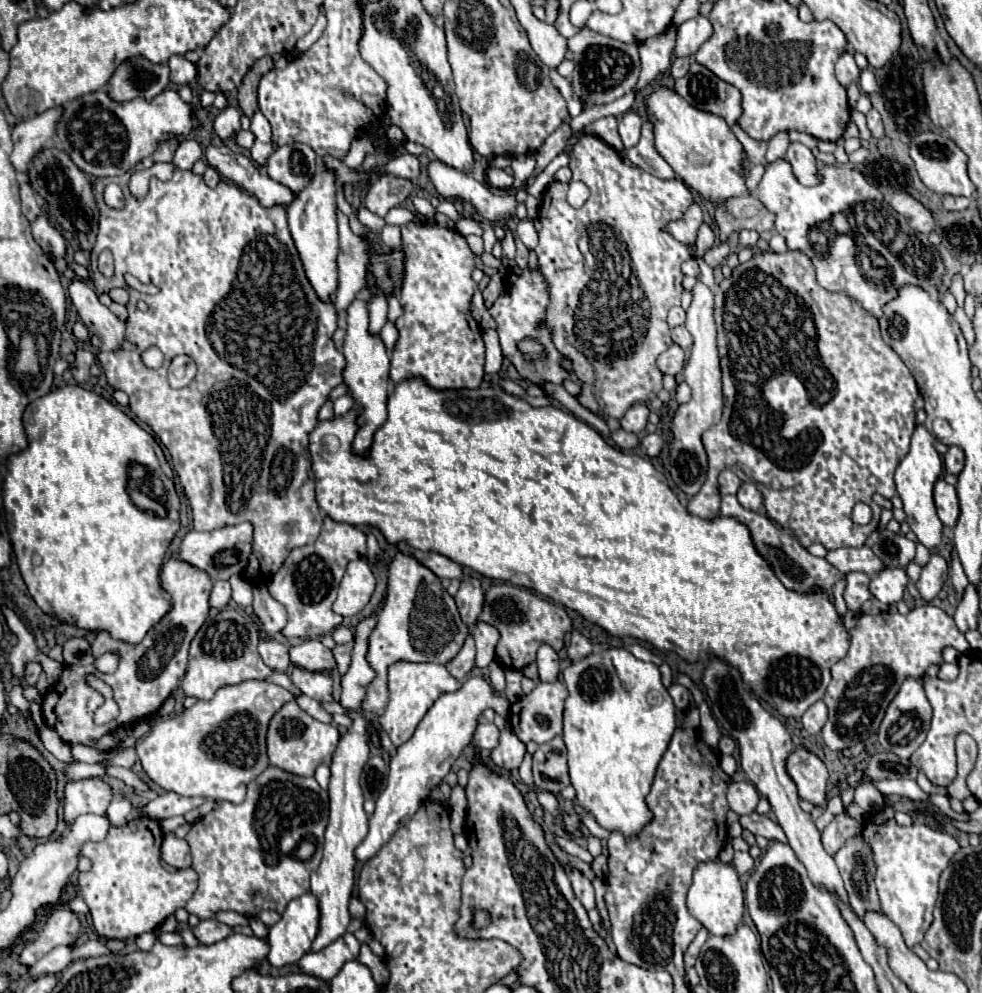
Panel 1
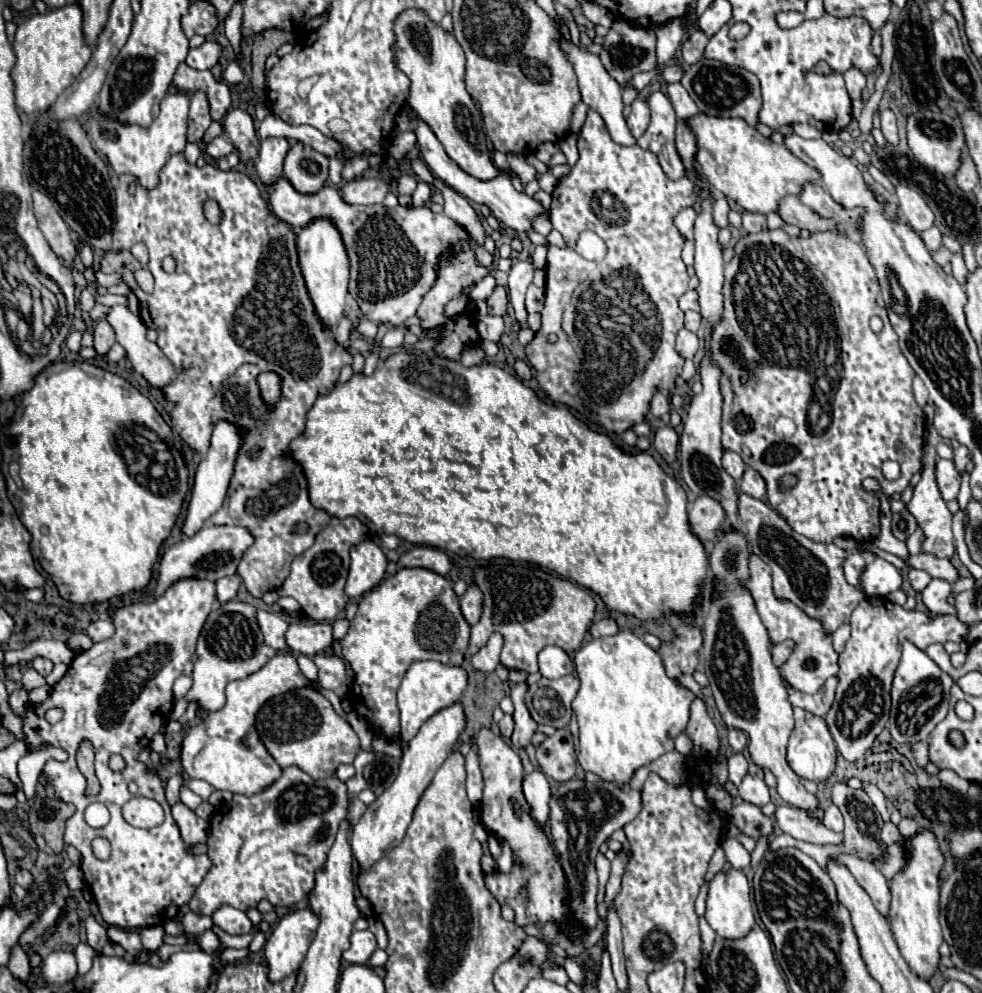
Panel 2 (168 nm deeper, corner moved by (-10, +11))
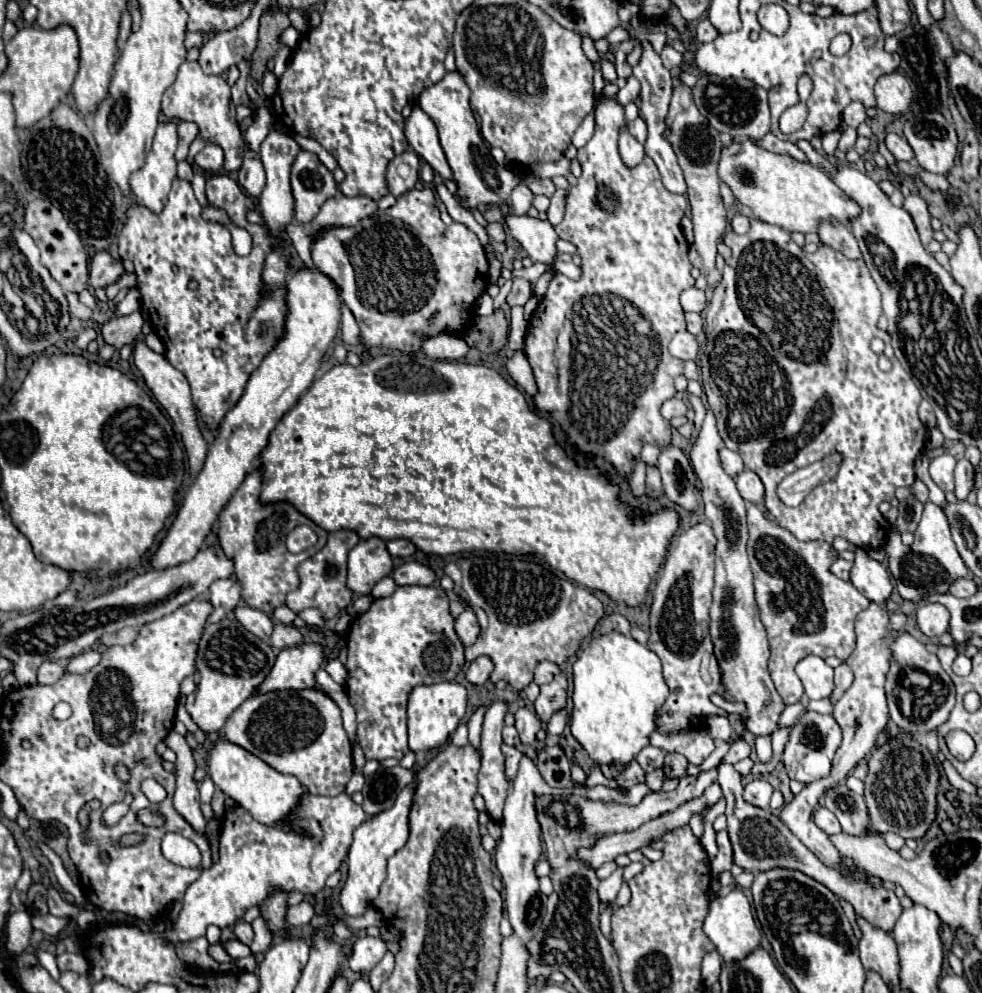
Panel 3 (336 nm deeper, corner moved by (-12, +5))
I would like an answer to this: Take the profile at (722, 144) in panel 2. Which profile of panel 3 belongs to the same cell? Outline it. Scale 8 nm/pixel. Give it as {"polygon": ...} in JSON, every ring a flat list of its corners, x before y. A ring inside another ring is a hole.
{"polygon":[[744,140,742,144,732,142,730,148,722,150,718,176,732,188,736,200,746,204,756,218,780,226,786,232,818,232,818,226,824,220,836,220,842,226,848,226,850,220,860,214,860,206,846,196,828,174,808,162,798,162,792,156,772,154,750,140]]}

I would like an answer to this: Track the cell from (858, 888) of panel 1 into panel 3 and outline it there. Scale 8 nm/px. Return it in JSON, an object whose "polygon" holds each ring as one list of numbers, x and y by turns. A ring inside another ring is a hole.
{"polygon":[[844,784,830,788,824,794,824,806,836,814,842,830,852,836,864,836,868,830,868,812,864,806,864,798]]}

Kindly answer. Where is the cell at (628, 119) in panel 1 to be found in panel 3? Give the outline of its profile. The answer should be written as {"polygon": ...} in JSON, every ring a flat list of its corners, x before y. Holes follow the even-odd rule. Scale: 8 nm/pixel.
{"polygon":[[636,118,636,120,628,122,628,132,630,132,640,144,646,142,646,126,644,126,644,120,642,120,642,118]]}

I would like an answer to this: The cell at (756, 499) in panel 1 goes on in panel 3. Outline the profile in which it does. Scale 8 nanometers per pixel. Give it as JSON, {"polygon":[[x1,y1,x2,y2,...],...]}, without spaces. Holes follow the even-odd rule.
{"polygon":[[742,470,742,472,736,476,736,488,738,488,740,496,742,496,746,502,760,504,760,502,764,500,762,480,760,480,758,474,754,474,752,470]]}

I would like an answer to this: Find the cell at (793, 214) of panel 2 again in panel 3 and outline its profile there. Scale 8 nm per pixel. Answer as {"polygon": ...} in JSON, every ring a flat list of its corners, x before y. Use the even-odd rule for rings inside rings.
{"polygon":[[824,222,824,226,820,226,820,230,818,230,818,236,826,246,840,250,846,258,850,258,850,260,862,258,858,242,856,242,854,234,850,230,846,230,846,226,836,226,836,222]]}

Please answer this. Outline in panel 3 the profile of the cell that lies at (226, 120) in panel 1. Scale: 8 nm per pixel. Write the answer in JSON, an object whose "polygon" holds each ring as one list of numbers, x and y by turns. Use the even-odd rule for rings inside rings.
{"polygon":[[246,150,246,158,244,158,244,164,238,172,238,184,242,186,242,190,252,196,252,198,258,198,262,194,262,188,264,188,264,182,266,182,266,176,264,176,264,168,262,168,262,162,260,158]]}

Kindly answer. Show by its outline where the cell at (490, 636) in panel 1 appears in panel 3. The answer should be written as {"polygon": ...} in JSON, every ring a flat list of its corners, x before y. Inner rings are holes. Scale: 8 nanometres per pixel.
{"polygon":[[480,656,480,658,476,658,476,660,470,664,470,668,468,668,468,672,466,672,466,680,468,680,470,684,484,684,484,682,490,678,492,668,494,668,494,666,492,666,492,660]]}

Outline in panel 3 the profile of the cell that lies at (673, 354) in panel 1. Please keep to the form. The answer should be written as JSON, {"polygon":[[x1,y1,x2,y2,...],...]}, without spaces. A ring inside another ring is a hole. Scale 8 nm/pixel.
{"polygon":[[678,332,670,342,670,354,680,360,696,360,698,342,690,332]]}

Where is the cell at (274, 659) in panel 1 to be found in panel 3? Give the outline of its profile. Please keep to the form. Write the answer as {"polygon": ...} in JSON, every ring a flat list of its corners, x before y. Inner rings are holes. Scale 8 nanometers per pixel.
{"polygon":[[236,606,234,616,236,616,236,620,246,630,250,630,252,634,256,634,260,640,268,642,268,634,272,632,272,626,274,626,274,622,272,622,272,618,268,614,260,612,256,608,250,608,250,606]]}

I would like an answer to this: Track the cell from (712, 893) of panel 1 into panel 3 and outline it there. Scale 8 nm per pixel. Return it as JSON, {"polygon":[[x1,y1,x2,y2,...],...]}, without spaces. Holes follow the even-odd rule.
{"polygon":[[740,888,732,890,724,898,718,898,718,900,710,902,710,914,704,920,704,932,714,942,718,954,726,962,744,960,750,952,754,952,760,946,760,930,754,924,754,918,752,918,752,912,750,912,750,902]]}

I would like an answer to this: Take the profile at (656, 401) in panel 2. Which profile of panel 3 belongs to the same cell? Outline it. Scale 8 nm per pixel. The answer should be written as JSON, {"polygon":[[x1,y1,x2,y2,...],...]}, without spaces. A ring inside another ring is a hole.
{"polygon":[[670,398,668,402,664,402,664,406,662,406,662,416,664,418,676,418,676,416,684,416,686,414,686,404,684,404,684,400,680,400,680,398]]}

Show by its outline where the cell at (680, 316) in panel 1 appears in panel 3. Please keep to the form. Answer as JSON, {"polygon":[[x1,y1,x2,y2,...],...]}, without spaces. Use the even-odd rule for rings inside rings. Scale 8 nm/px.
{"polygon":[[688,288,688,290,684,290,684,292,682,292,680,302,682,302,682,308,684,308,686,312,702,312,702,310,704,310,704,306,706,306,704,290]]}

